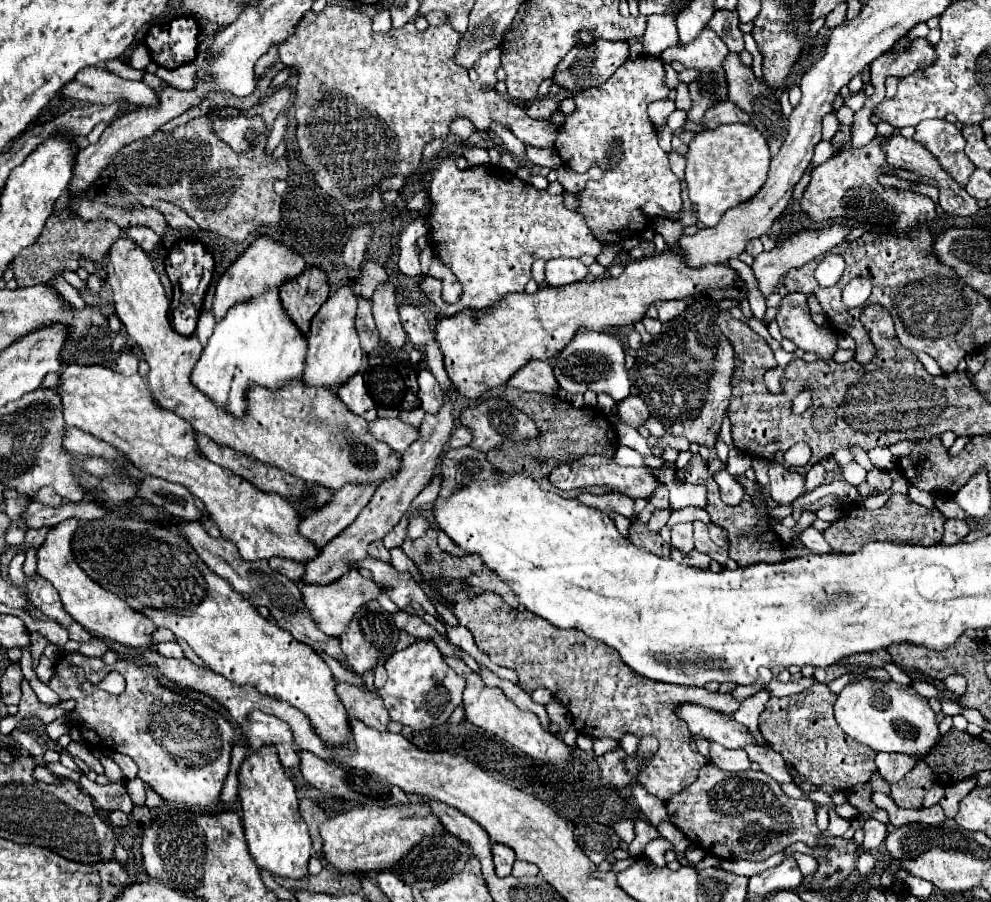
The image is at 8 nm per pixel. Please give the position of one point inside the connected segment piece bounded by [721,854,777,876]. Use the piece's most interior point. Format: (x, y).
(746, 867)

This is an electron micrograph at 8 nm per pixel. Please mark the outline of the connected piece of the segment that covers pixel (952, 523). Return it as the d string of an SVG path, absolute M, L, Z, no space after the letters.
M947 520L945 532L943 532L943 542L945 544L957 544L963 542L963 538L971 532L969 520Z

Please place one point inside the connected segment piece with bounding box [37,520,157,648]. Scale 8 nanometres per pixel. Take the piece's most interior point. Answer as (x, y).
(98, 610)

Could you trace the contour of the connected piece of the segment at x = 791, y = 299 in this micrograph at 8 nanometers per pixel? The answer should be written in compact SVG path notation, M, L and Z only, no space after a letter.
M787 294L777 312L777 324L783 338L795 342L803 352L813 352L819 360L831 360L837 350L837 338L823 326L815 326L807 308L805 294Z

